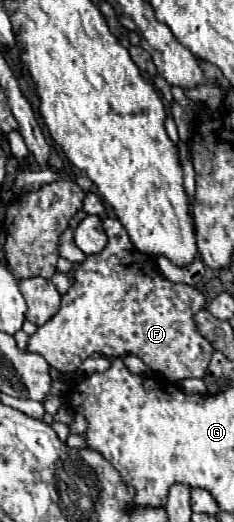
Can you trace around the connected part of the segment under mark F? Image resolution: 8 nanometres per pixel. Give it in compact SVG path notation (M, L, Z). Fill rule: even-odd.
M108 216L102 222L108 234L108 246L100 254L88 256L86 262L76 266L72 288L62 296L62 308L46 324L38 326L38 330L28 338L26 350L44 356L46 362L58 372L76 372L92 352L98 352L108 358L124 358L124 354L134 354L144 360L150 370L162 372L172 382L202 378L214 348L196 330L192 314L204 308L206 296L188 284L174 284L164 280L156 270L154 258L132 248L124 226L116 218Z

